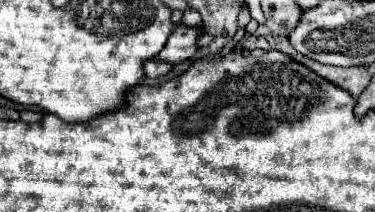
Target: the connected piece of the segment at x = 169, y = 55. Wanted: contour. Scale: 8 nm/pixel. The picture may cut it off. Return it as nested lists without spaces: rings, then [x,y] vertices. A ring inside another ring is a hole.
[[[175,25],[173,33],[169,35],[165,47],[161,49],[161,53],[155,57],[157,61],[167,61],[171,65],[177,65],[181,61],[187,61],[195,55],[197,51],[197,37],[199,37],[199,29],[193,27],[185,27],[185,25]]]

